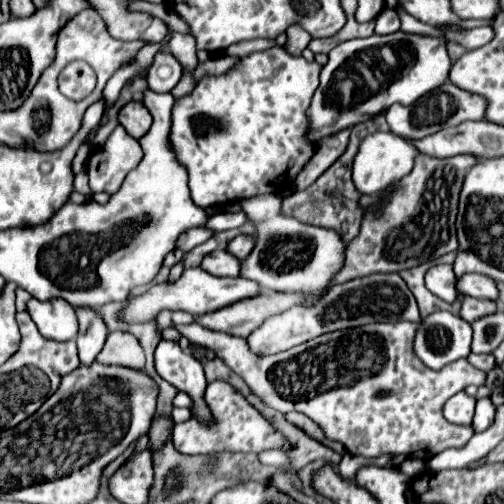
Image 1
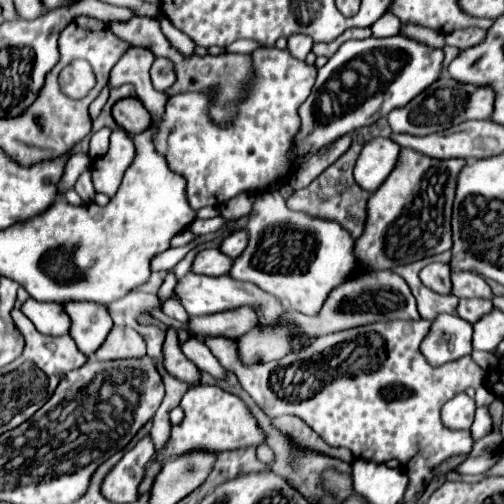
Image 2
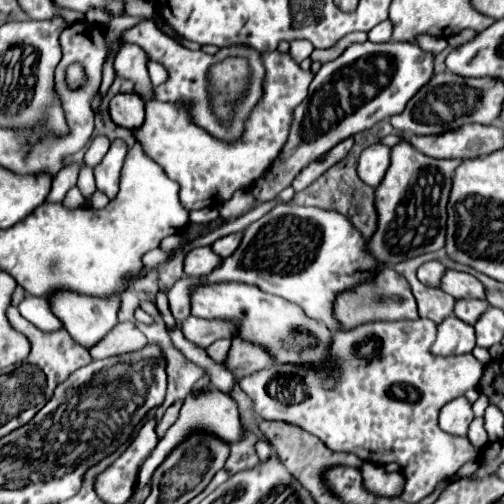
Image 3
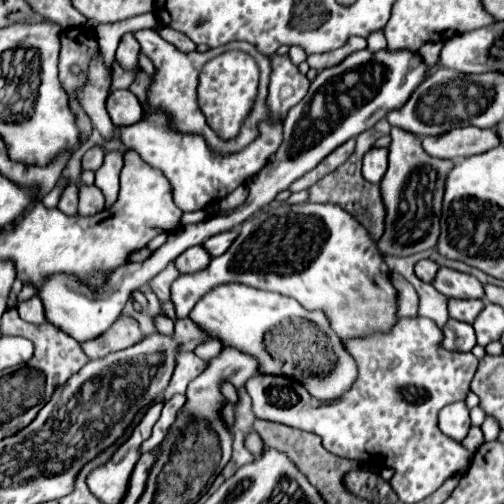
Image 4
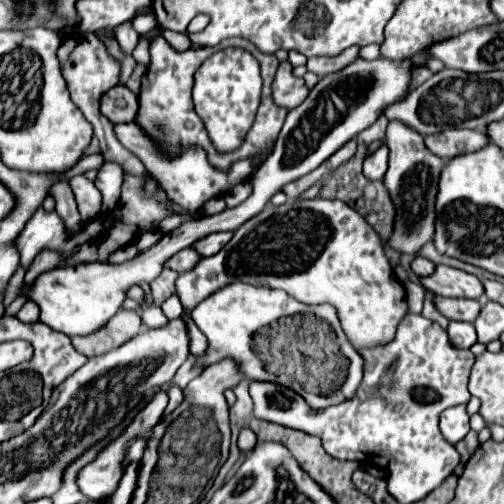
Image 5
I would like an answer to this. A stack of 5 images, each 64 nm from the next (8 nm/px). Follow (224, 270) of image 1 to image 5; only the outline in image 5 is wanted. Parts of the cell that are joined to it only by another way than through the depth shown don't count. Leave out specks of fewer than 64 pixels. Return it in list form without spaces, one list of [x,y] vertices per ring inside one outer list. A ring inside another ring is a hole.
[[[184,248],[176,256],[172,256],[172,260],[168,260],[168,264],[164,268],[170,268],[170,270],[176,270],[176,272],[182,274],[182,272],[194,268],[198,260],[200,260],[198,252],[194,252],[192,248]]]

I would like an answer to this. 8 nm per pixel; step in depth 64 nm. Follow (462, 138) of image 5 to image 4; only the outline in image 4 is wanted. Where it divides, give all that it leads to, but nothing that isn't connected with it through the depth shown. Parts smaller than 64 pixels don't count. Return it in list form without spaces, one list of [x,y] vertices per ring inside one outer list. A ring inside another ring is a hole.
[[[476,126],[452,128],[446,134],[422,138],[422,146],[430,156],[448,160],[462,160],[472,154],[482,154],[498,144],[500,140],[494,130],[482,130]]]

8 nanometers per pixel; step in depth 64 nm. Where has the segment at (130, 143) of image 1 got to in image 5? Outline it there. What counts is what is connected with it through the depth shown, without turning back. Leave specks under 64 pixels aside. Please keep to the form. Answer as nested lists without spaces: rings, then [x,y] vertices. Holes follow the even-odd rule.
[[[104,162],[98,178],[94,180],[96,188],[102,192],[102,212],[110,212],[120,202],[122,188],[122,168],[114,162]]]

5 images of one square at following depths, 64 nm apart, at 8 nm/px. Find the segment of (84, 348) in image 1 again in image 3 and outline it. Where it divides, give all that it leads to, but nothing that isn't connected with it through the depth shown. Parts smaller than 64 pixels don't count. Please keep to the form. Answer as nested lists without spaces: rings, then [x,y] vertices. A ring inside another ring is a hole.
[[[56,290],[52,294],[48,294],[48,302],[52,312],[56,312],[56,318],[60,318],[60,322],[64,324],[64,330],[84,348],[94,346],[98,340],[102,340],[106,336],[106,332],[116,326],[118,322],[118,310],[120,310],[120,294],[116,296],[108,296],[108,298],[94,298],[94,296],[84,296],[84,294],[76,294],[72,290]]]

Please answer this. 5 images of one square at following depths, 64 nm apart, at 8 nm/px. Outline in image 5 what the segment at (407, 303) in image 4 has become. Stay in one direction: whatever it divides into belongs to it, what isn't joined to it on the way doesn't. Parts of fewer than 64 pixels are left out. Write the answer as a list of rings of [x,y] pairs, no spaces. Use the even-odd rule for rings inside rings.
[[[406,282],[404,286],[406,286],[406,292],[408,292],[408,312],[420,314],[426,290],[420,284],[414,284],[414,282]]]

